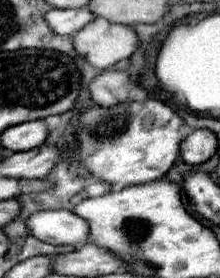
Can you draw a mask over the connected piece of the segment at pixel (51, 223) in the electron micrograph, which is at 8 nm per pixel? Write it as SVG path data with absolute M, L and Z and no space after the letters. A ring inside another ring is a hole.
M39 211L27 219L27 229L37 239L51 245L89 243L89 223L71 211Z

